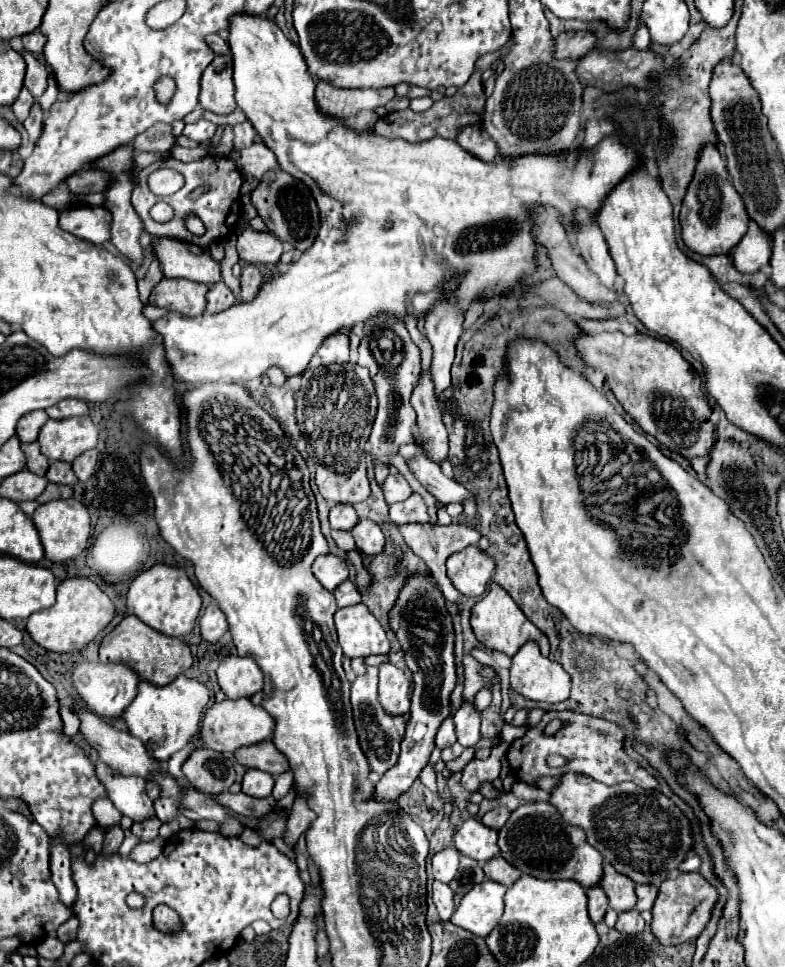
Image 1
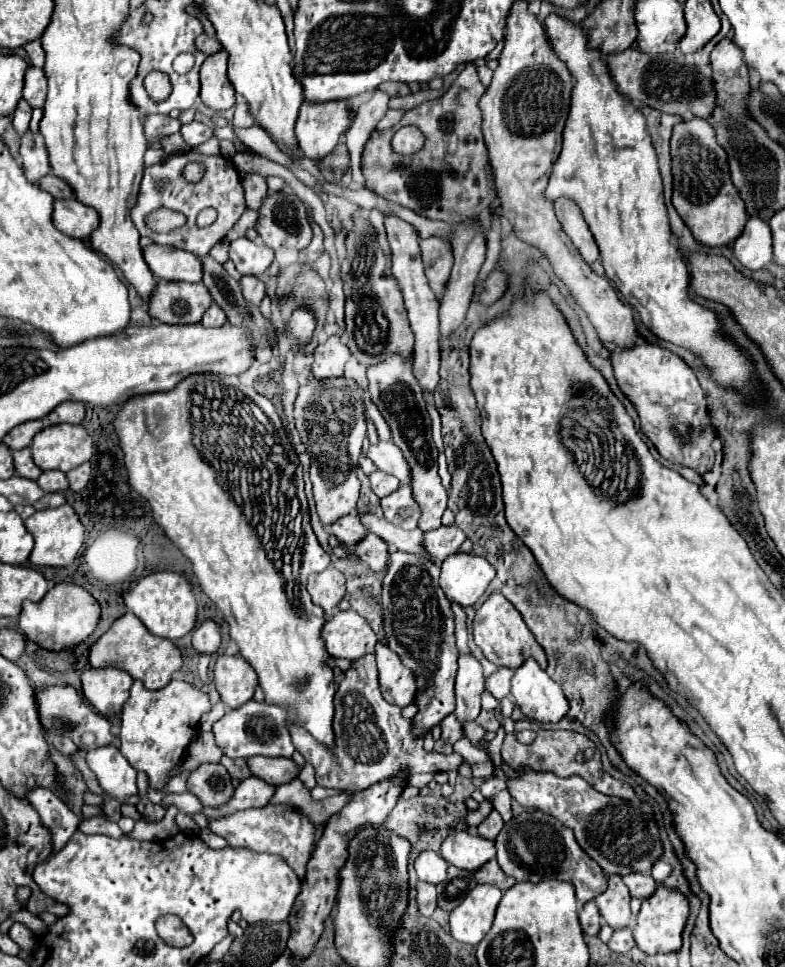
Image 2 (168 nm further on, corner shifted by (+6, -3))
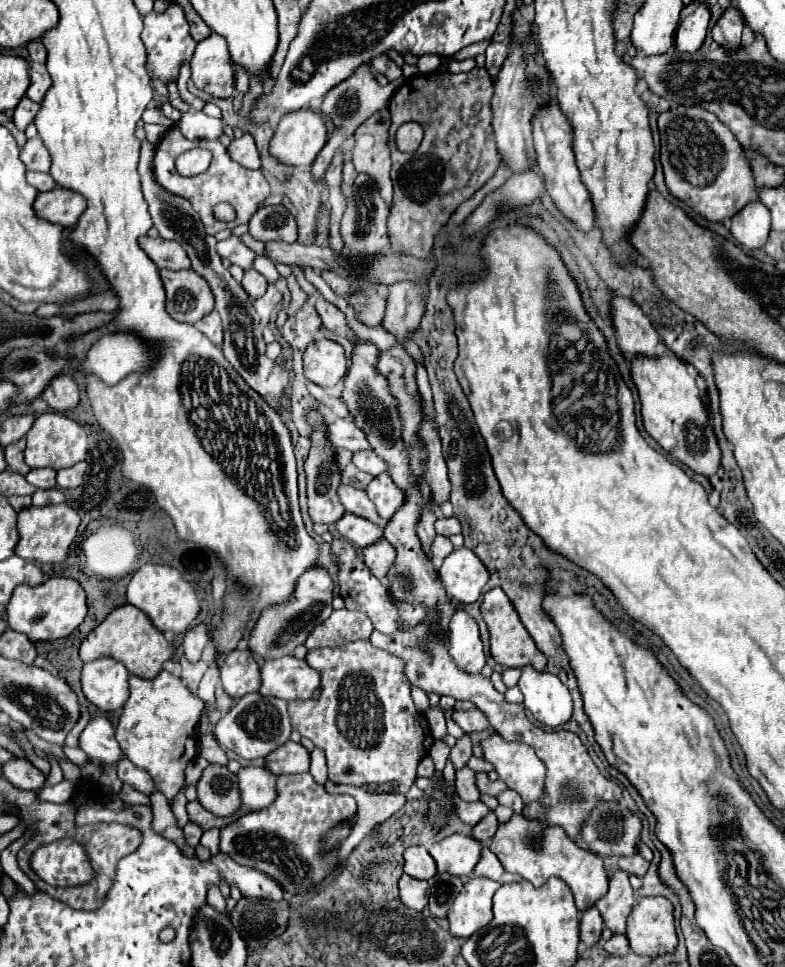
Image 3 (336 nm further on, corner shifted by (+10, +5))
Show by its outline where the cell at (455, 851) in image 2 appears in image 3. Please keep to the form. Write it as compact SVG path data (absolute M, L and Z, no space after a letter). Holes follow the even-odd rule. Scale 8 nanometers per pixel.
M450 835L442 841L436 841L430 847L430 855L436 859L438 871L448 871L452 875L466 877L472 873L480 861L482 843L470 835Z

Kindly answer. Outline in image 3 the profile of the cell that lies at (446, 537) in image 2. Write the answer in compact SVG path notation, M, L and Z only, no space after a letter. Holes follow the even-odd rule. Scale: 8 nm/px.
M440 517L440 519L436 521L436 533L438 533L438 535L446 535L446 537L460 533L460 523L458 523L458 519L456 519L456 517L448 517L448 519Z

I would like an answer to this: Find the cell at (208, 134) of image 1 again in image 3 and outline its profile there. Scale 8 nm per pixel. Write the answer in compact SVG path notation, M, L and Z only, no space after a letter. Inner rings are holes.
M188 111L178 121L178 127L186 139L198 141L198 139L218 139L222 133L222 121L208 117L202 111Z

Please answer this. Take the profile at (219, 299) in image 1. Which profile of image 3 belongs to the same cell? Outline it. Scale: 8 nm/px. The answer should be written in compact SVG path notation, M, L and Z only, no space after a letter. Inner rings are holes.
M210 311L196 323L198 331L202 331L214 345L222 345L222 323L218 311Z

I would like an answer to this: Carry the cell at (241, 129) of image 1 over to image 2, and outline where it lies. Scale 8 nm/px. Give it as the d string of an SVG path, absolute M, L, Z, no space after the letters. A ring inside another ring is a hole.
M238 99L238 103L236 103L236 113L234 113L232 125L238 125L238 127L252 127L254 125L254 117L250 117L250 109L246 107L244 99Z

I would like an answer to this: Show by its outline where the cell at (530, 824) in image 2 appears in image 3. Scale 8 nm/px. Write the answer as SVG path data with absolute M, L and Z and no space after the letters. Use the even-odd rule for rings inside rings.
M516 813L508 823L498 827L496 835L492 837L490 849L506 871L524 877L526 881L534 883L534 887L540 887L552 875L566 881L580 911L594 905L594 901L608 891L608 875L604 871L602 857L592 855L592 851L588 849L582 849L578 841L574 837L568 837L562 827L548 825L544 819L532 819Z

